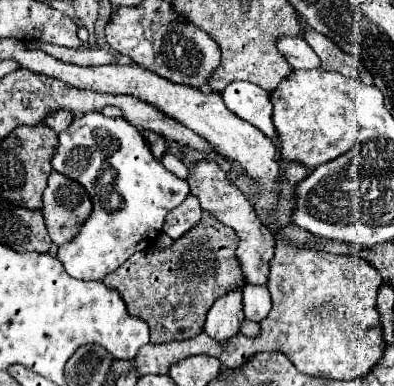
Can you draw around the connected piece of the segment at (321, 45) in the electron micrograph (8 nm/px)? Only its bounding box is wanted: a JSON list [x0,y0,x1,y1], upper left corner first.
[303,29,373,85]

